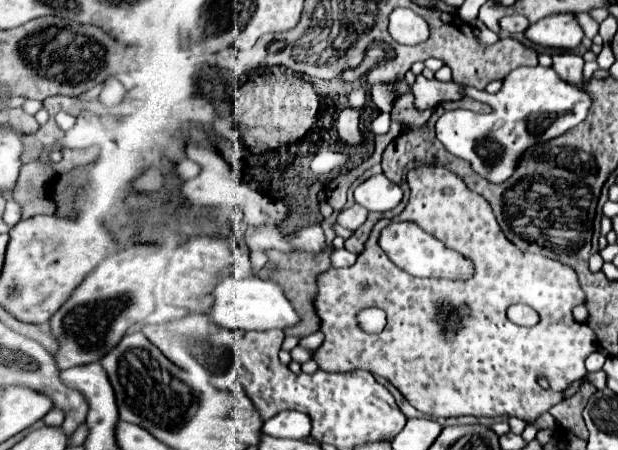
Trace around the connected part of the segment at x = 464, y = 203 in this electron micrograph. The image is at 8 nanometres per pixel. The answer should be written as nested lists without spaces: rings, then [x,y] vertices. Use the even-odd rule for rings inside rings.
[[[419,166],[409,170],[407,182],[411,188],[409,204],[393,220],[415,222],[445,246],[451,246],[451,250],[457,250],[473,260],[475,276],[471,280],[433,280],[409,276],[379,248],[381,228],[389,224],[389,220],[379,220],[355,266],[341,270],[331,268],[317,278],[319,294],[315,298],[315,308],[323,322],[321,330],[325,334],[325,342],[317,348],[315,362],[325,372],[351,372],[361,368],[381,376],[389,380],[403,394],[403,398],[425,416],[515,416],[525,422],[537,420],[551,406],[565,400],[565,390],[587,374],[585,358],[597,350],[595,332],[573,318],[573,308],[585,304],[585,292],[579,286],[575,270],[557,260],[513,248],[501,232],[489,202],[477,192],[471,192],[451,170],[445,170],[443,166]],[[517,302],[527,302],[527,306],[537,310],[539,322],[535,326],[525,328],[507,320],[507,308]],[[371,306],[383,308],[387,314],[387,326],[379,334],[363,332],[355,320],[363,308]],[[449,320],[455,324],[453,332],[443,330],[443,324]],[[539,376],[547,376],[551,384],[545,394],[537,384]]]

